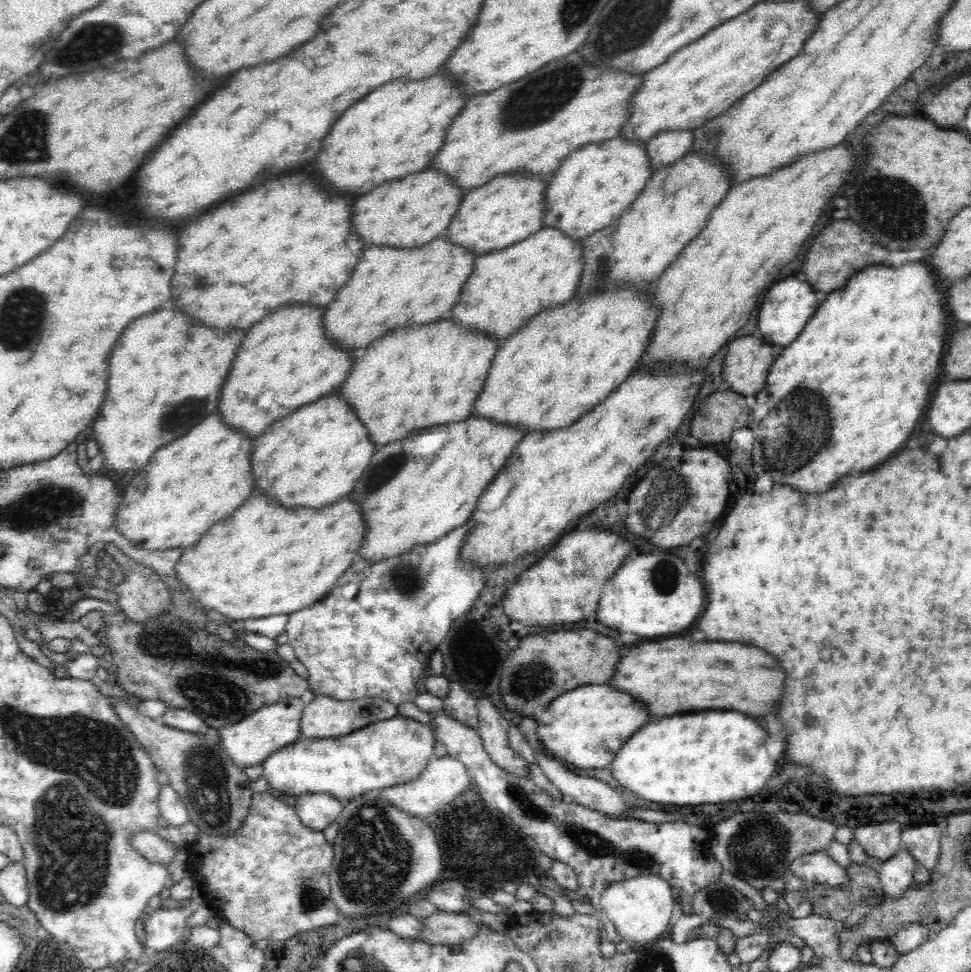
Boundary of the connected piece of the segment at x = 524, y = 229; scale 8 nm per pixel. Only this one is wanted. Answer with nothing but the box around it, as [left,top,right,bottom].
[443,173,546,256]

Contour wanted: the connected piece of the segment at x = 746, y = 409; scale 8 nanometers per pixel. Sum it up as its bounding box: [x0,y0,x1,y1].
[690,387,752,444]

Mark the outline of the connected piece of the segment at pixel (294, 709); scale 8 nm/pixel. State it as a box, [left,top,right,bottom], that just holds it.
[219,697,308,771]

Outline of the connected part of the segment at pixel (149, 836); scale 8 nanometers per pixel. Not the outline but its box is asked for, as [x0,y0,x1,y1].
[131,831,177,868]

